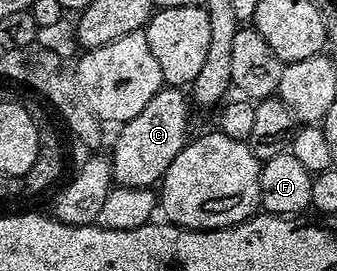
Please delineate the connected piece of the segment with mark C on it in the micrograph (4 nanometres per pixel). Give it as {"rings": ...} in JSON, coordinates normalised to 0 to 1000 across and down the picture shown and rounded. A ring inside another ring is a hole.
{"rings":[[[487,317],[484,332],[463,343],[454,373],[442,373],[442,387],[430,387],[407,432],[350,472],[341,546],[323,557],[332,664],[359,690],[457,694],[501,609],[513,609],[513,579],[525,579],[525,565],[537,565],[561,520],[555,450],[567,439],[564,406],[558,354],[540,332]]]}

